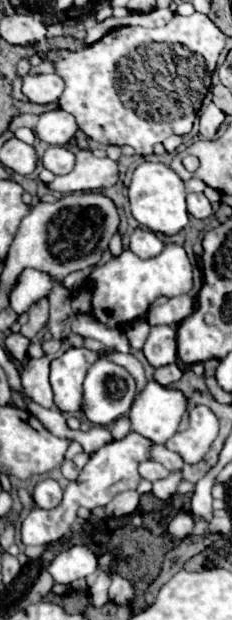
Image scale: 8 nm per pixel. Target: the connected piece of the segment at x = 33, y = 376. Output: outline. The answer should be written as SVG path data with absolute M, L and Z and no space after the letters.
M49 340L43 344L43 358L31 358L23 372L21 372L21 386L25 388L25 392L41 406L45 408L53 408L53 390L51 390L51 380L49 380L49 372L51 372L51 362L57 358L57 352L61 350L61 342L59 340Z

